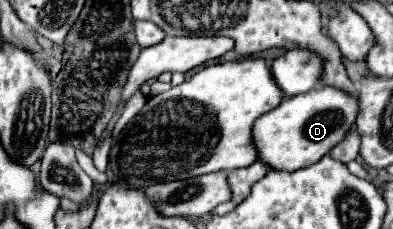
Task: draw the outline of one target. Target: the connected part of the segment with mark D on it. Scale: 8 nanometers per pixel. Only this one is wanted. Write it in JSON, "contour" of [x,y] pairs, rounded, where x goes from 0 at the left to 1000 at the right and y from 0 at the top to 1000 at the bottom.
{"contour":[[[807,376],[776,410],[725,428],[710,472],[659,507],[644,541],[644,638],[659,655],[654,699],[674,707],[690,742],[720,751],[791,725],[873,611],[898,524],[908,515],[908,489],[908,437],[842,376]]]}

